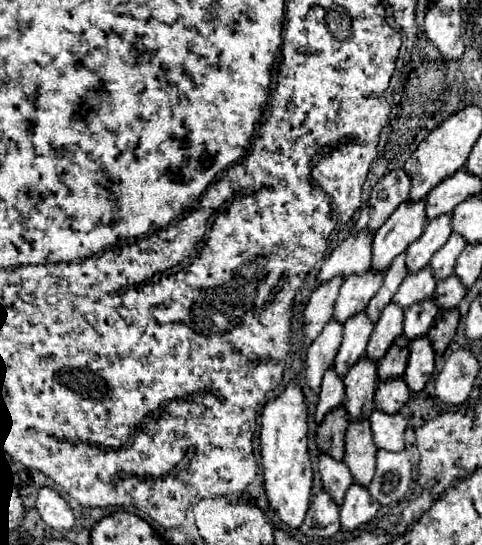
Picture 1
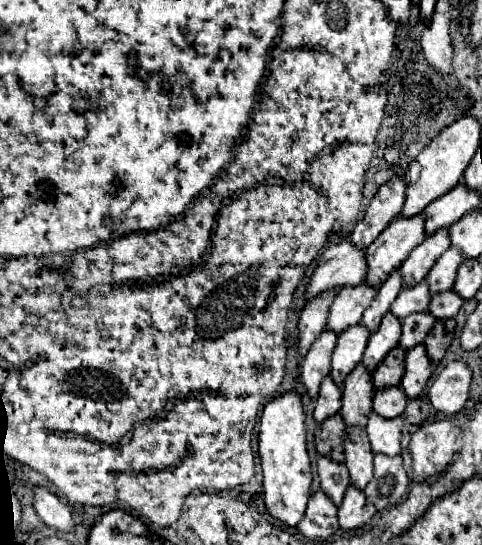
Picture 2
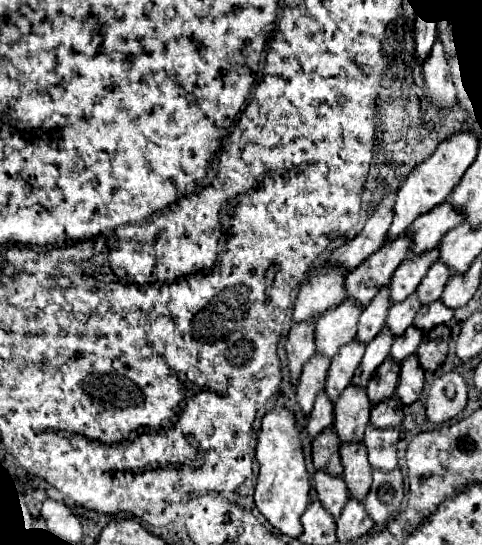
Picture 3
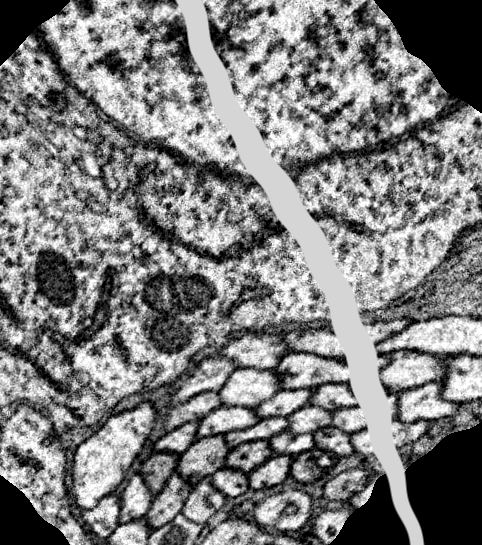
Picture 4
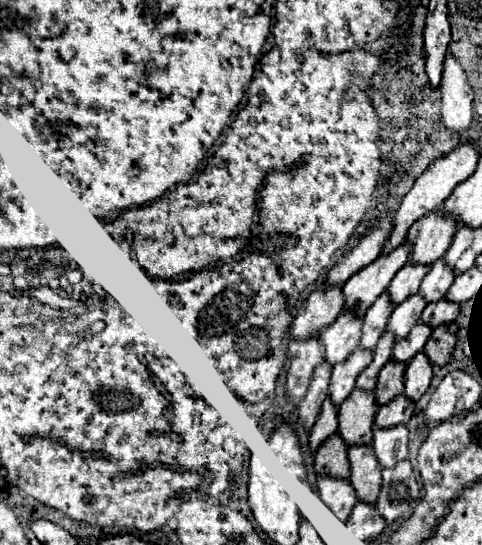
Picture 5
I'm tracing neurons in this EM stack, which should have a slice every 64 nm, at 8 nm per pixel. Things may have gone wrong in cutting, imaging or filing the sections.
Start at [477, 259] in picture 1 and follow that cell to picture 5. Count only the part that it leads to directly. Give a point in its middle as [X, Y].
[466, 286]

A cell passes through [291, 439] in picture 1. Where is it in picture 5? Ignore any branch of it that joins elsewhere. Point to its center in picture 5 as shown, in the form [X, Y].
[274, 500]

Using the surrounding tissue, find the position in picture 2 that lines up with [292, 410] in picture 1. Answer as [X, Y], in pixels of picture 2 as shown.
[293, 406]

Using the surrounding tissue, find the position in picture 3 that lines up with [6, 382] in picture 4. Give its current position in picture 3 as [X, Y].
[158, 497]

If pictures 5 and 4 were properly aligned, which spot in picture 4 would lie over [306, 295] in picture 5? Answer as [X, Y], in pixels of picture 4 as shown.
[241, 336]

